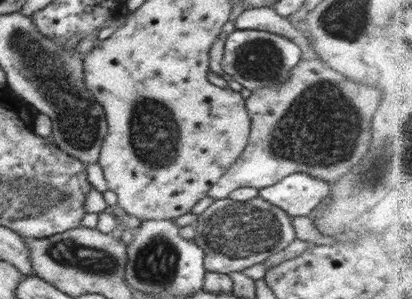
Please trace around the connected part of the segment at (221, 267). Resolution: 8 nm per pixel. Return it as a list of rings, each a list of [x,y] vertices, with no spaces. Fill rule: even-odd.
[[[260,196],[246,202],[230,198],[216,199],[206,211],[198,215],[195,224],[196,235],[192,240],[205,252],[205,269],[224,274],[241,272],[254,264],[260,264],[296,238],[290,216]]]

